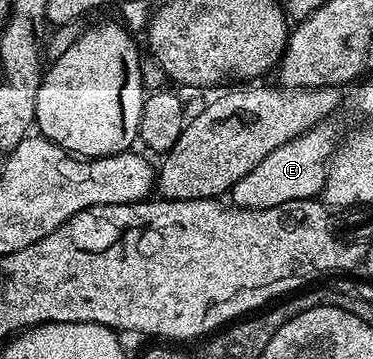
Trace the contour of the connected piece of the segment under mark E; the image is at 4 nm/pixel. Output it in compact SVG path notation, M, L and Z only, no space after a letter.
M326 121L312 127L307 133L279 145L275 153L267 153L247 177L233 186L231 201L233 207L244 207L250 211L281 207L292 199L315 199L325 187L325 172L339 146L337 127L333 121Z

